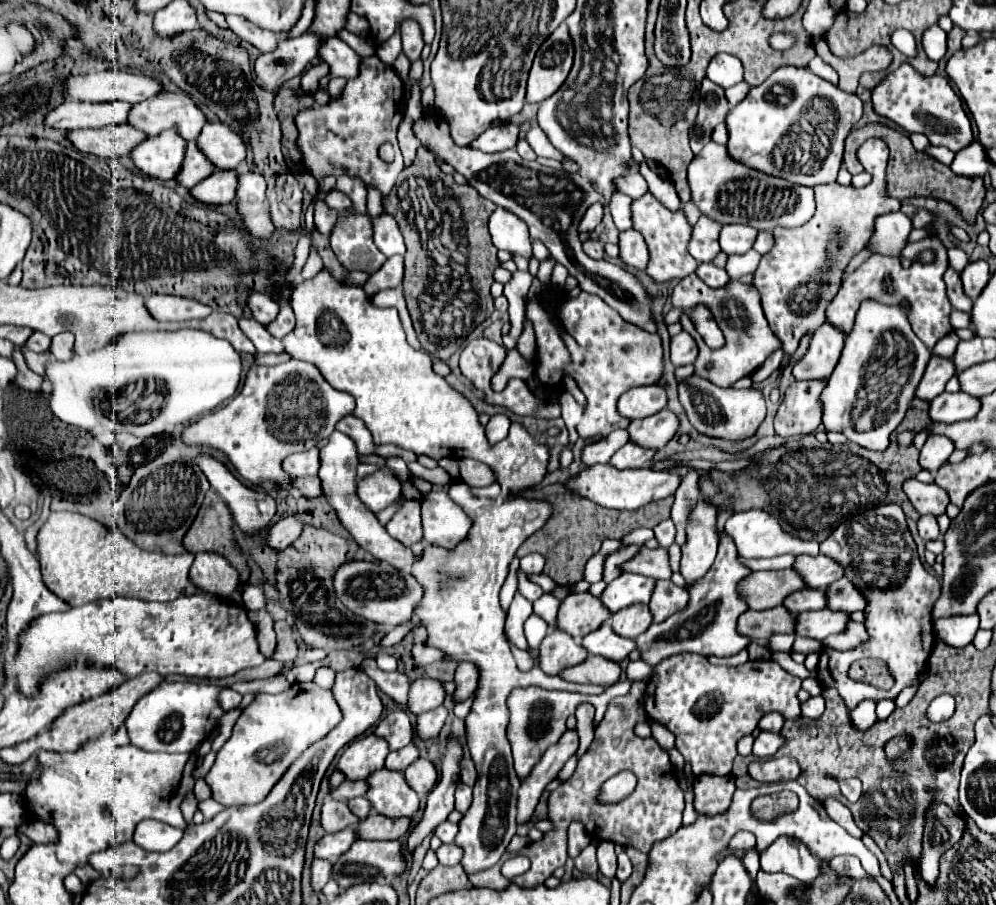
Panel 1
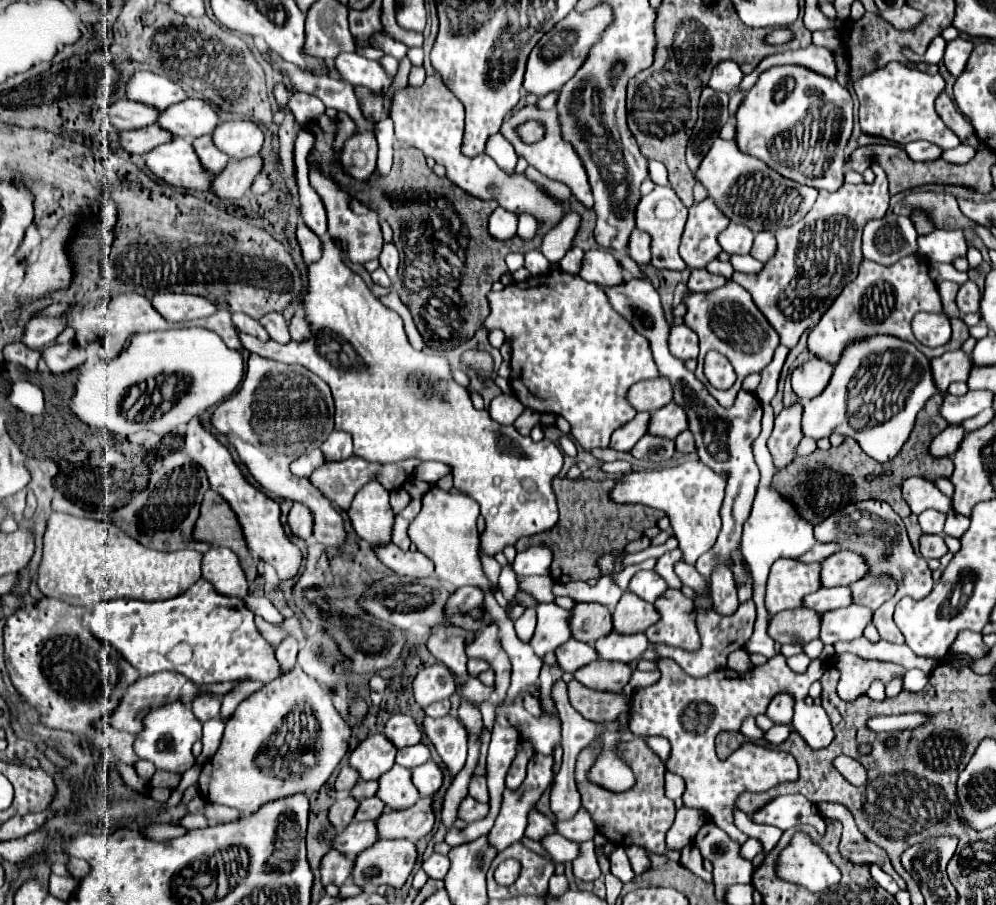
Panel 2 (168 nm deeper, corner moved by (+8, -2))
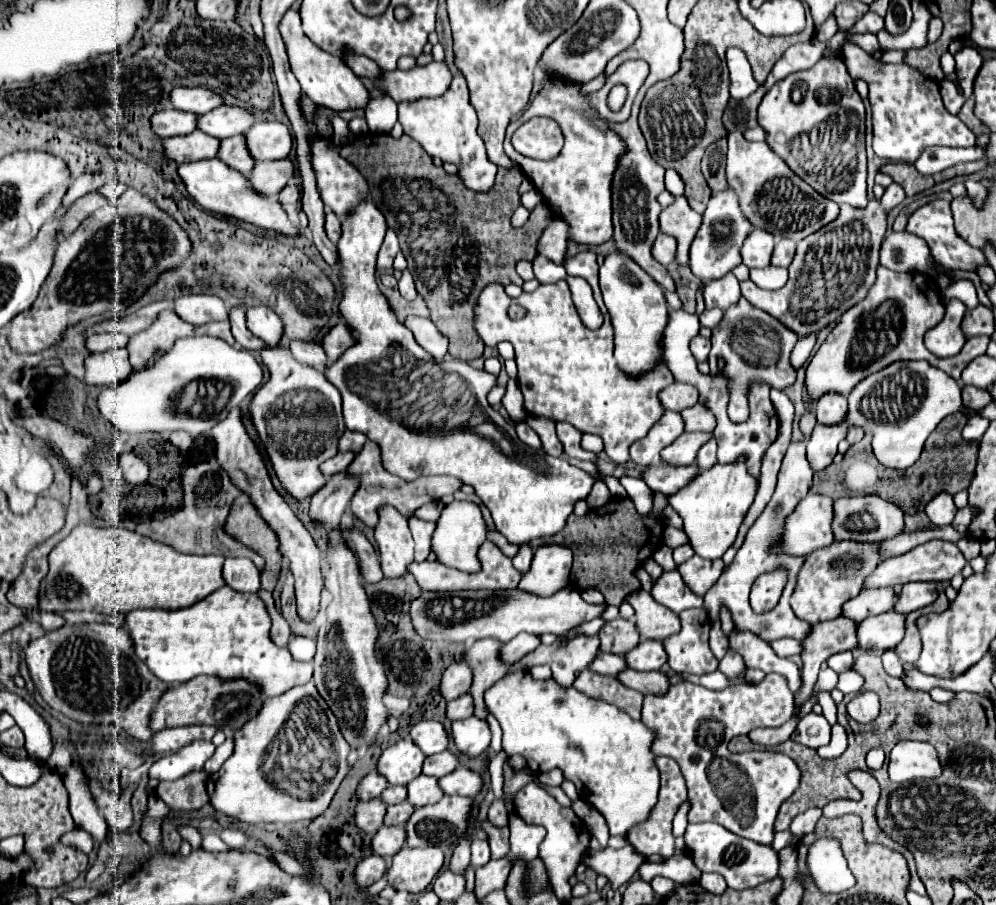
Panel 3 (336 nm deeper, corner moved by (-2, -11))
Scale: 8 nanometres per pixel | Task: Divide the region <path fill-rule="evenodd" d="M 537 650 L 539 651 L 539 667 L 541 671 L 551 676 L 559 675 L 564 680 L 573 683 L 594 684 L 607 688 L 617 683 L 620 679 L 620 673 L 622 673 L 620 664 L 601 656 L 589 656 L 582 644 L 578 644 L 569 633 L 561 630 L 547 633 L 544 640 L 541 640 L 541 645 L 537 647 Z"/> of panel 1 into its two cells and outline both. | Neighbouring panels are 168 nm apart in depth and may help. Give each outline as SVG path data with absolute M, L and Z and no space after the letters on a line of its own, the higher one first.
M561 630L547 633L537 650L540 670L551 676L559 675L568 667L582 664L589 657L582 644Z
M591 655L582 664L562 670L559 677L573 683L594 684L607 688L618 682L620 673L622 673L620 664L601 656Z

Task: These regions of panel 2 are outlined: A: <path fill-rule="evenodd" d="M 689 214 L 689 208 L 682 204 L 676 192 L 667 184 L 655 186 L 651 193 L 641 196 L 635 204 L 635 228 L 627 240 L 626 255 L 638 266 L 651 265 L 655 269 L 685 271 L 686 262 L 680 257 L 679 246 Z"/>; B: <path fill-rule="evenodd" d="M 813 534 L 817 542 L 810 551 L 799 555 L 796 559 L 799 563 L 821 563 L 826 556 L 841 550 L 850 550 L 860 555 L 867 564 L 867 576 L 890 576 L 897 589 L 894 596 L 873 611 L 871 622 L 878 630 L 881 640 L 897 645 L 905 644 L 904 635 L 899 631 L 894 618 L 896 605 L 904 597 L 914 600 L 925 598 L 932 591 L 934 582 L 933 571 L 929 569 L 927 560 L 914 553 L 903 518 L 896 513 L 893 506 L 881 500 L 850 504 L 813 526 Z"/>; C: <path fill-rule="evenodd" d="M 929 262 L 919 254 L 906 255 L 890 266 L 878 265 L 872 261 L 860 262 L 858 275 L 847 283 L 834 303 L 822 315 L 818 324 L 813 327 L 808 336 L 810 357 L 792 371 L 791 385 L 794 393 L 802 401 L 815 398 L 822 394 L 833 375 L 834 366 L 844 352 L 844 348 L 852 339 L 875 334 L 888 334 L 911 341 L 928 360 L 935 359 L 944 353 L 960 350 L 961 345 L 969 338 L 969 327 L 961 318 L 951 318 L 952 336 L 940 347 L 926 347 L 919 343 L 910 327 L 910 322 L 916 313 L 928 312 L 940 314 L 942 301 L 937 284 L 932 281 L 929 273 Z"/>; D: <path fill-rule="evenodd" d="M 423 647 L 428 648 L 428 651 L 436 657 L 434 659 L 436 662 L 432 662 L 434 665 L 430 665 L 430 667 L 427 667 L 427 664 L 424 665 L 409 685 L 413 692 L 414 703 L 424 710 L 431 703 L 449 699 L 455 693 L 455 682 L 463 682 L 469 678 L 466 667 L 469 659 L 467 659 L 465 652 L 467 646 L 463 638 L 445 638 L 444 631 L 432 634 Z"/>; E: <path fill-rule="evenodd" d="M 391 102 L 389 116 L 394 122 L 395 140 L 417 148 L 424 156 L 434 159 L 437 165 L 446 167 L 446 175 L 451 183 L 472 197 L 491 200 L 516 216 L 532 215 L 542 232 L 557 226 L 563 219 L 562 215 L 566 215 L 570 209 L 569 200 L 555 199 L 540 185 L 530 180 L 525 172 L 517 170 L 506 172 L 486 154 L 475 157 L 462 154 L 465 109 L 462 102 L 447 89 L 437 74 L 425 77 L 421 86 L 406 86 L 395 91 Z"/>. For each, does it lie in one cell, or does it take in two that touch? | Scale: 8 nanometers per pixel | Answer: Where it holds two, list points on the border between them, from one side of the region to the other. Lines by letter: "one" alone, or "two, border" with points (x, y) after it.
A: two, border (634, 228), (642, 230), (650, 239), (649, 264)
B: two, border (817, 542), (836, 543), (841, 549)
C: two, border (810, 353), (825, 358), (833, 366)
D: two, border (435, 662), (442, 663), (456, 680)
E: one

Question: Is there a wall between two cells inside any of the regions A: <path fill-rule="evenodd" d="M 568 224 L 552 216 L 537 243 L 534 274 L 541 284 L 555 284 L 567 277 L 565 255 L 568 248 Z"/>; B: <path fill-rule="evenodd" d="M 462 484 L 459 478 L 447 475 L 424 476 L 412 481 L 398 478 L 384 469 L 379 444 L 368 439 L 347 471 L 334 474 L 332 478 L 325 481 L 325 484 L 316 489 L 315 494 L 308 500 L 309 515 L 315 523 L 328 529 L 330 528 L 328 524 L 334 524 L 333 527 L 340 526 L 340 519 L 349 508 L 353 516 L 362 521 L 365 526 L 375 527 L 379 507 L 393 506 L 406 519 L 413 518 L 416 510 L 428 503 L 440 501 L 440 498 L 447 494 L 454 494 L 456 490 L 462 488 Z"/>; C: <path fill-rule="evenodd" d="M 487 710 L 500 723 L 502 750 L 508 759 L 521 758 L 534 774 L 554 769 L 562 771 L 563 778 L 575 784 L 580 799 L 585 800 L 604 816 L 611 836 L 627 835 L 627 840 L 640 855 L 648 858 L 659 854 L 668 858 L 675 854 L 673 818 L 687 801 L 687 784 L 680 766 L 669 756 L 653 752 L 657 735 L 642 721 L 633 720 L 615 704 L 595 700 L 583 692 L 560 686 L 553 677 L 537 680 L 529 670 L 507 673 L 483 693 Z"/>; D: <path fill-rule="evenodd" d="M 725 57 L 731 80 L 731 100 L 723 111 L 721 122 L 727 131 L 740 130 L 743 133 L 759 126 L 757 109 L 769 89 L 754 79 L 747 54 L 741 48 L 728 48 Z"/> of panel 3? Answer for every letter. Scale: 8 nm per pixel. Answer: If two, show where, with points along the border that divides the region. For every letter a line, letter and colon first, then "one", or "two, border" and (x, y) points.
A: two, border (537, 255), (543, 254), (556, 263), (563, 264)
B: two, border (347, 471), (359, 478), (359, 487), (350, 499), (349, 507)
C: two, border (657, 756), (654, 759), (660, 775), (657, 801), (647, 818), (631, 828), (627, 834)
D: two, border (760, 84), (745, 98), (731, 99)

